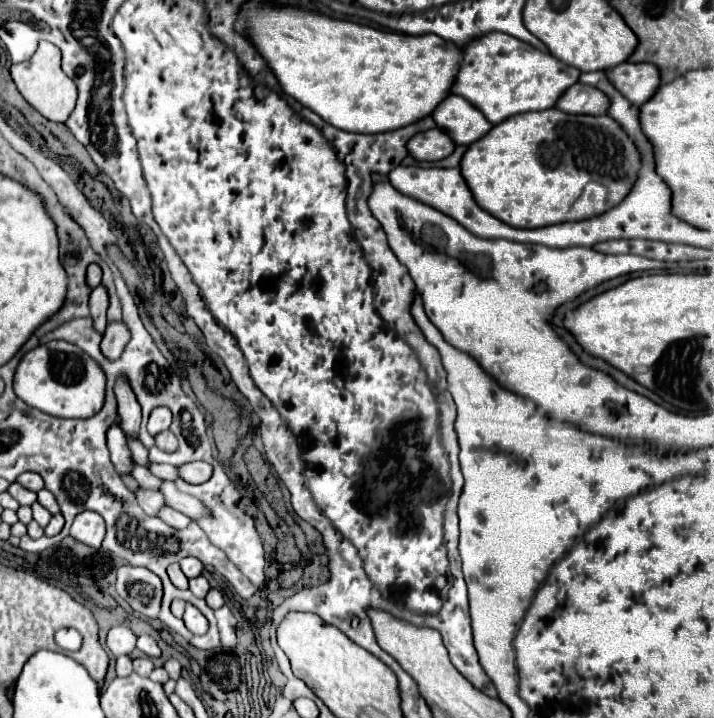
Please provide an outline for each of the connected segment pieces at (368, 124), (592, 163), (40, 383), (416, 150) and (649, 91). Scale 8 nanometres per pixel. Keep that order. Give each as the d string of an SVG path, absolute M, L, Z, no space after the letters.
M245 8L245 24L249 24L253 44L275 72L285 94L311 108L335 128L361 134L389 132L413 124L423 116L431 116L441 100L451 94L459 70L457 60L461 60L463 54L457 44L449 42L447 46L437 34L409 36L385 32L345 20L333 20L301 8Z
M557 108L507 118L505 122L493 126L481 140L473 142L461 160L461 174L465 176L475 200L489 214L515 228L543 228L559 222L579 222L601 216L631 192L637 182L639 168L641 154L637 146L611 116L575 116Z
M53 340L27 352L15 372L15 392L37 410L57 418L89 418L105 404L107 376L103 368L81 348Z
M433 128L413 136L407 148L413 158L423 162L435 162L447 158L455 150L455 142L441 128Z
M623 62L623 64L607 70L607 76L613 82L613 86L625 98L629 98L629 102L633 102L635 106L641 106L647 100L651 100L653 92L657 92L657 88L661 84L659 68L655 68L653 64L647 64L647 62L643 62L643 64Z

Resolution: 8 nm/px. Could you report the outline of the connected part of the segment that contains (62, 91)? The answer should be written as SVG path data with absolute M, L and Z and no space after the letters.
M41 40L37 52L27 62L11 66L11 78L17 84L17 90L21 92L21 96L37 112L41 112L47 120L67 122L67 118L71 116L71 112L75 108L75 102L77 102L77 86L61 70L61 50L55 44L51 44L47 40Z

